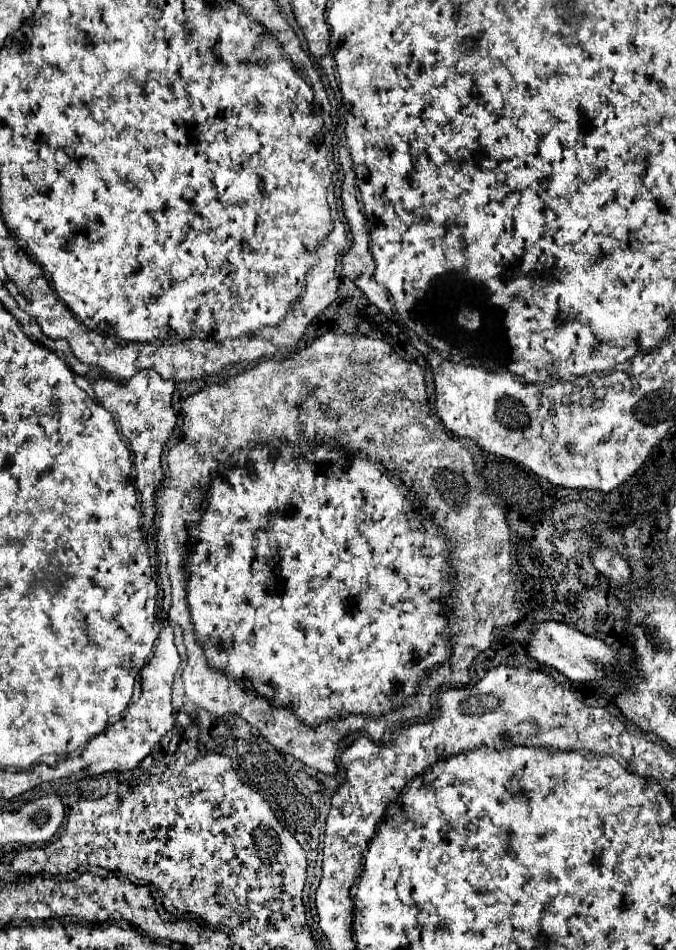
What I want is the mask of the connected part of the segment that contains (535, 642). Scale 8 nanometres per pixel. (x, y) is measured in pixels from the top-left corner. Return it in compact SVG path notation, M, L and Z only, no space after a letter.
M547 620L547 622L539 624L537 628L533 628L531 636L527 638L525 650L531 660L553 666L555 670L559 670L561 674L565 674L573 682L597 680L603 676L605 668L615 662L615 652L607 644L603 644L597 638L585 636L585 634L577 632L575 628L571 628L563 622L555 622L555 620Z

